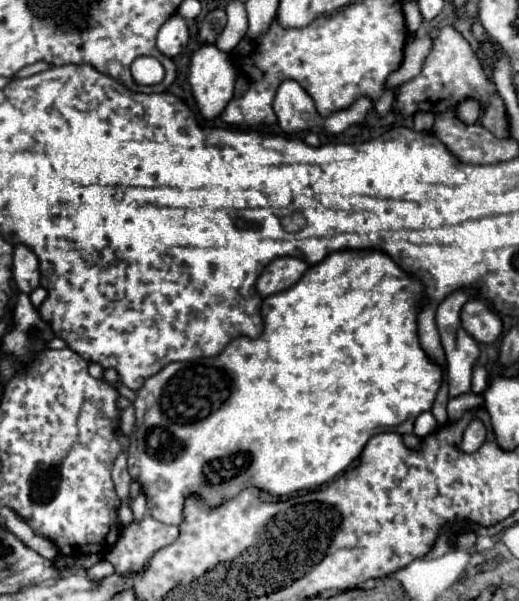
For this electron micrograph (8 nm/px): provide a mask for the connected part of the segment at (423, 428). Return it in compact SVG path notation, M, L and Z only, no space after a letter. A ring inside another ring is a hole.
M430 412L420 414L420 416L416 418L416 422L414 422L414 434L416 434L416 436L422 436L422 438L428 436L428 434L432 434L434 428L436 428L436 420L434 420L434 416L432 416Z

